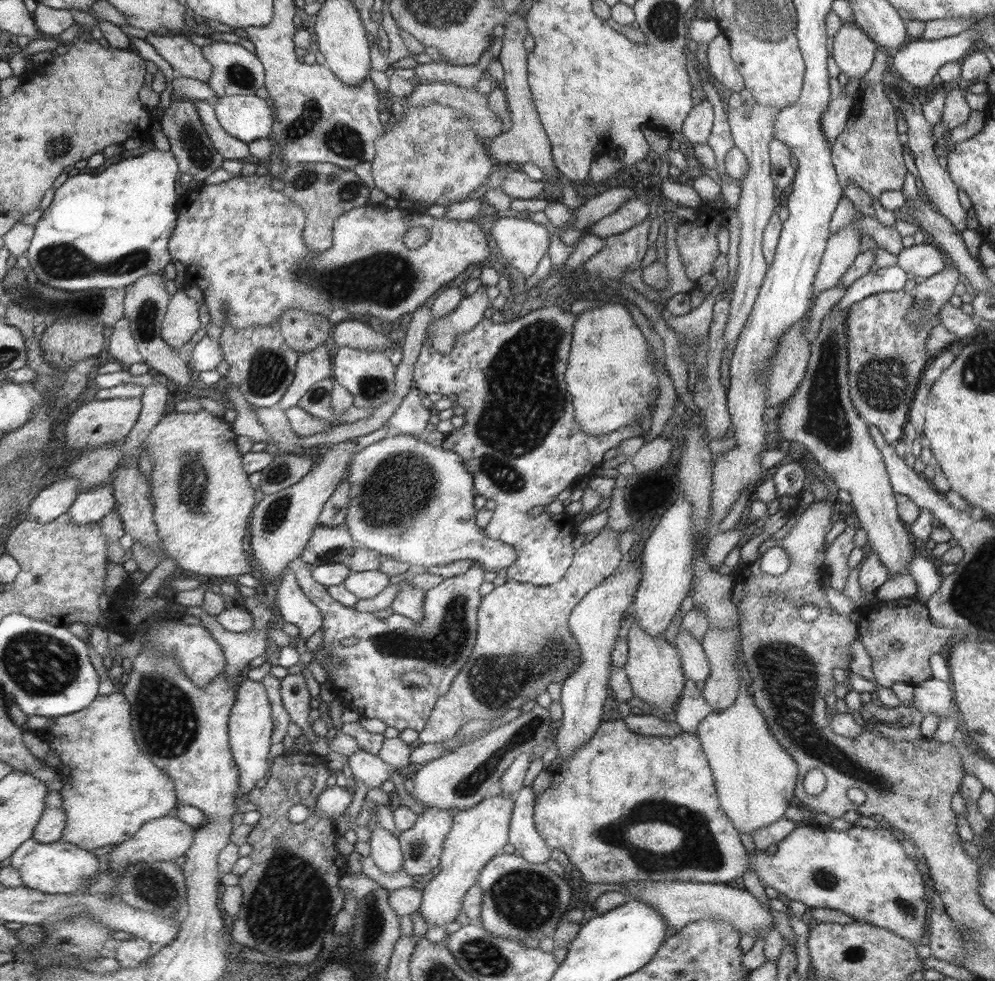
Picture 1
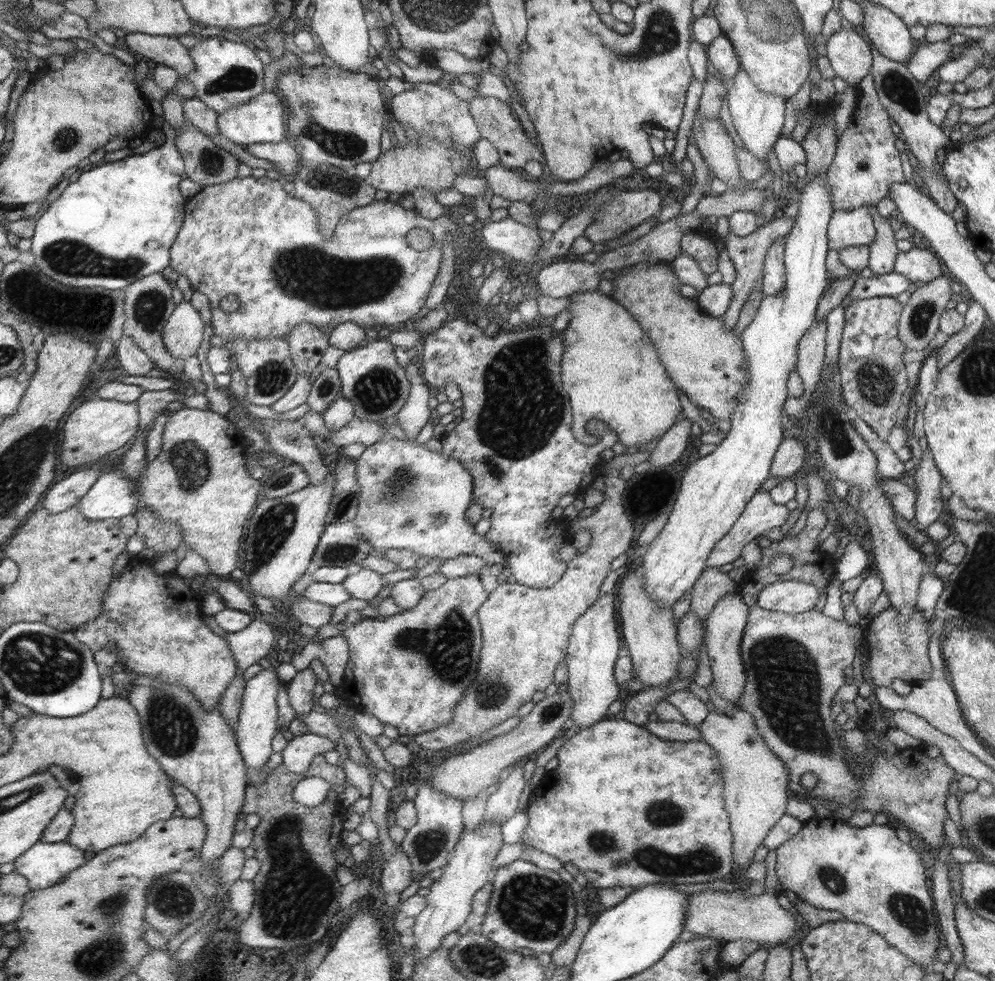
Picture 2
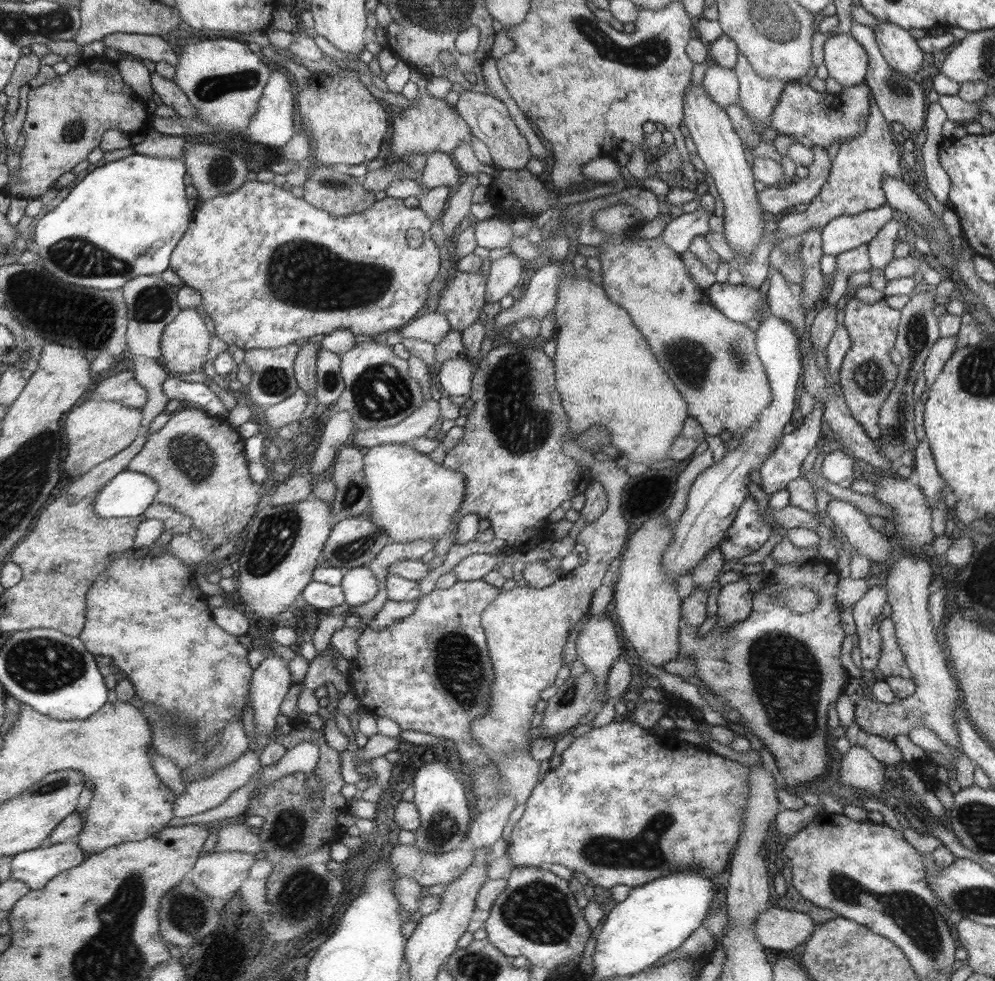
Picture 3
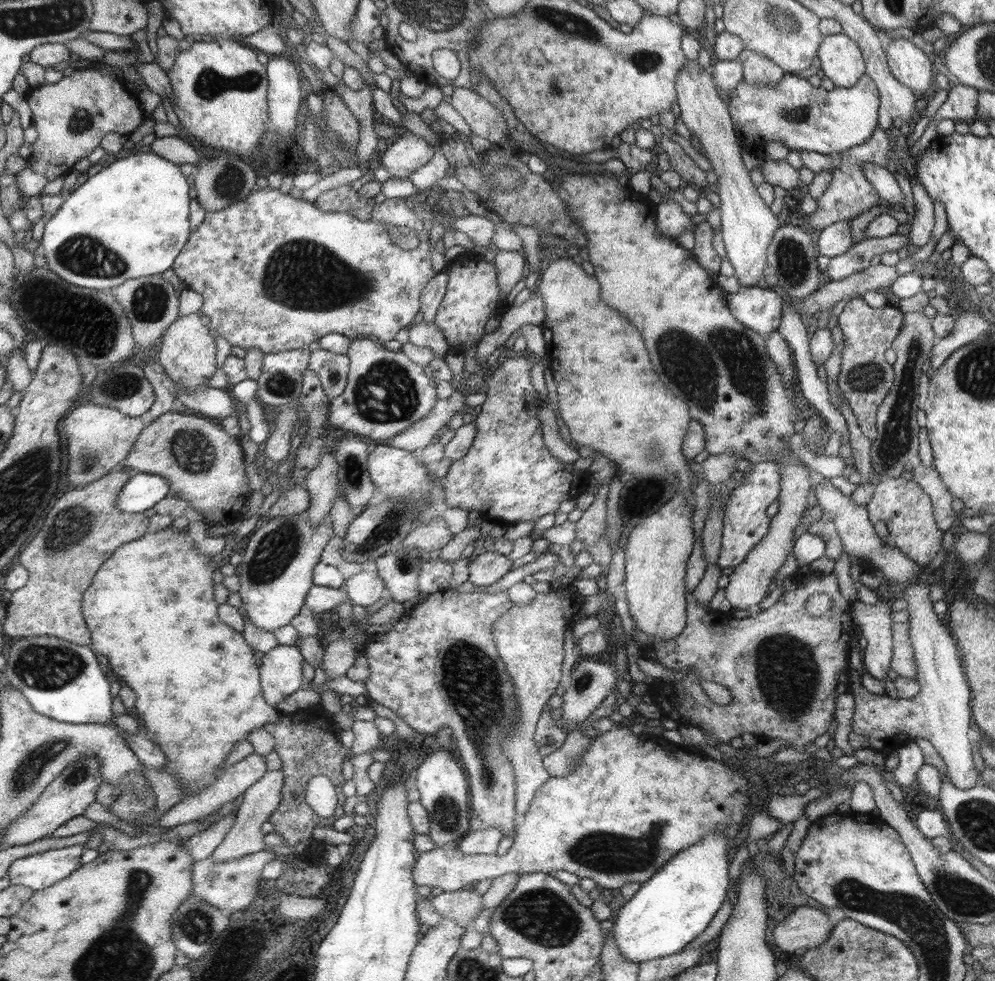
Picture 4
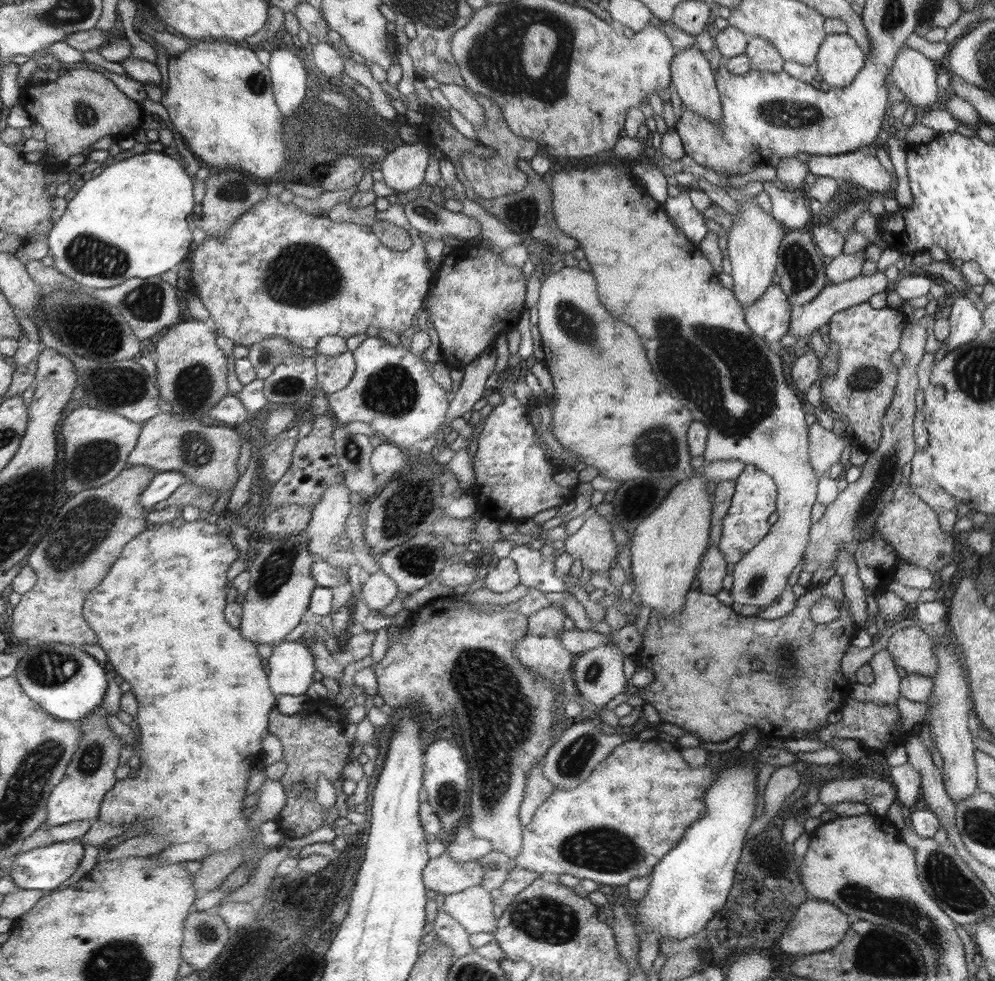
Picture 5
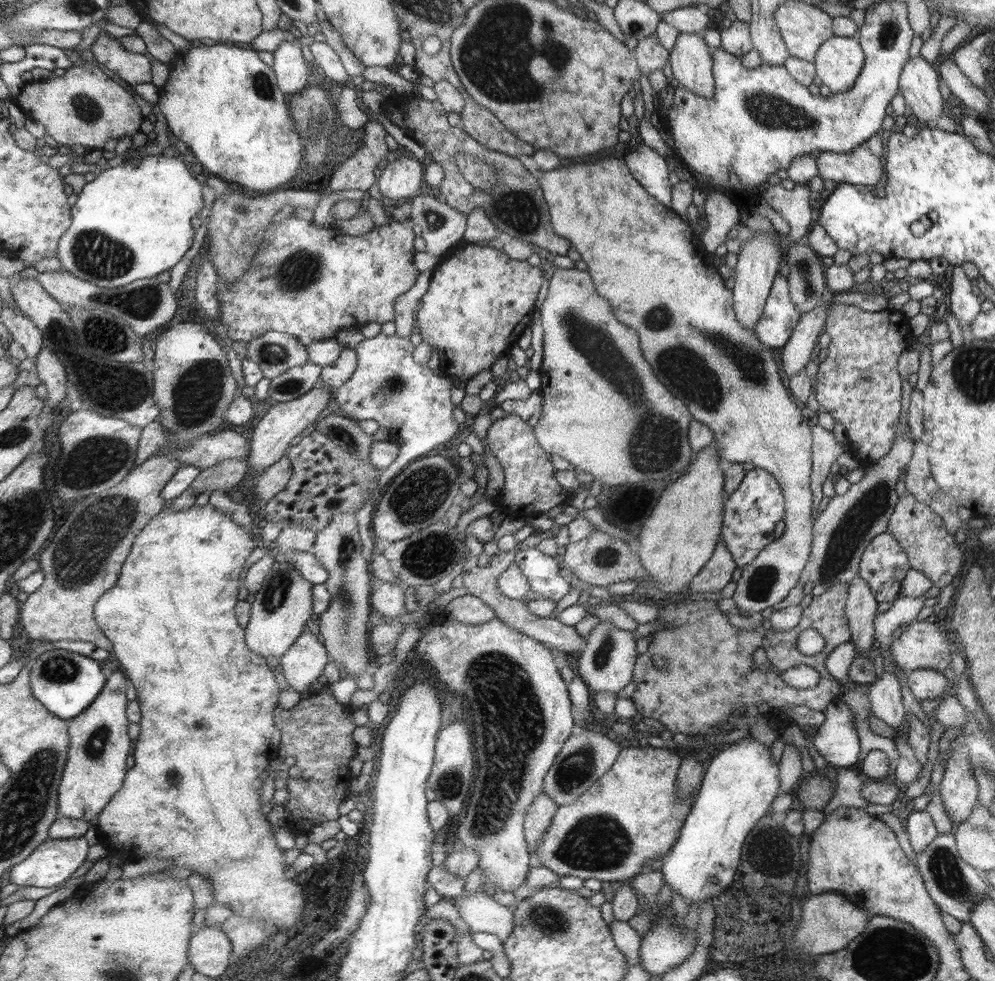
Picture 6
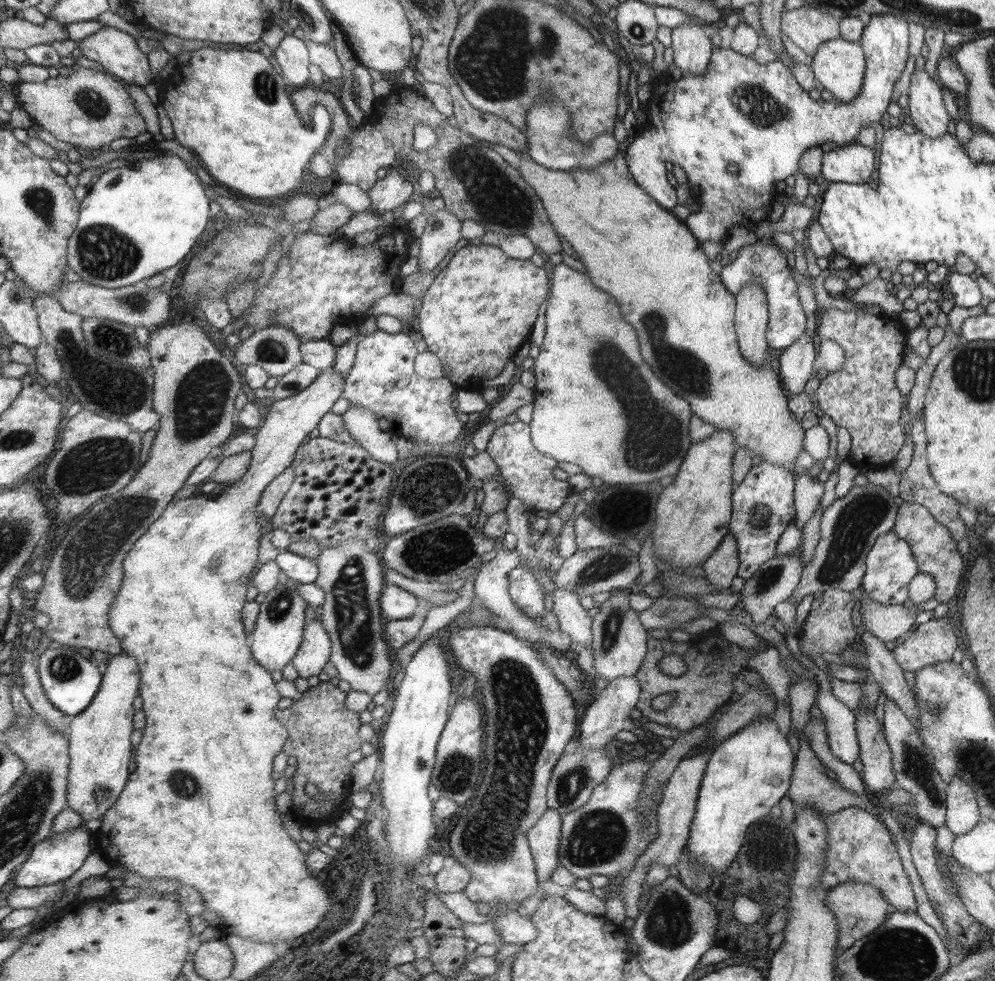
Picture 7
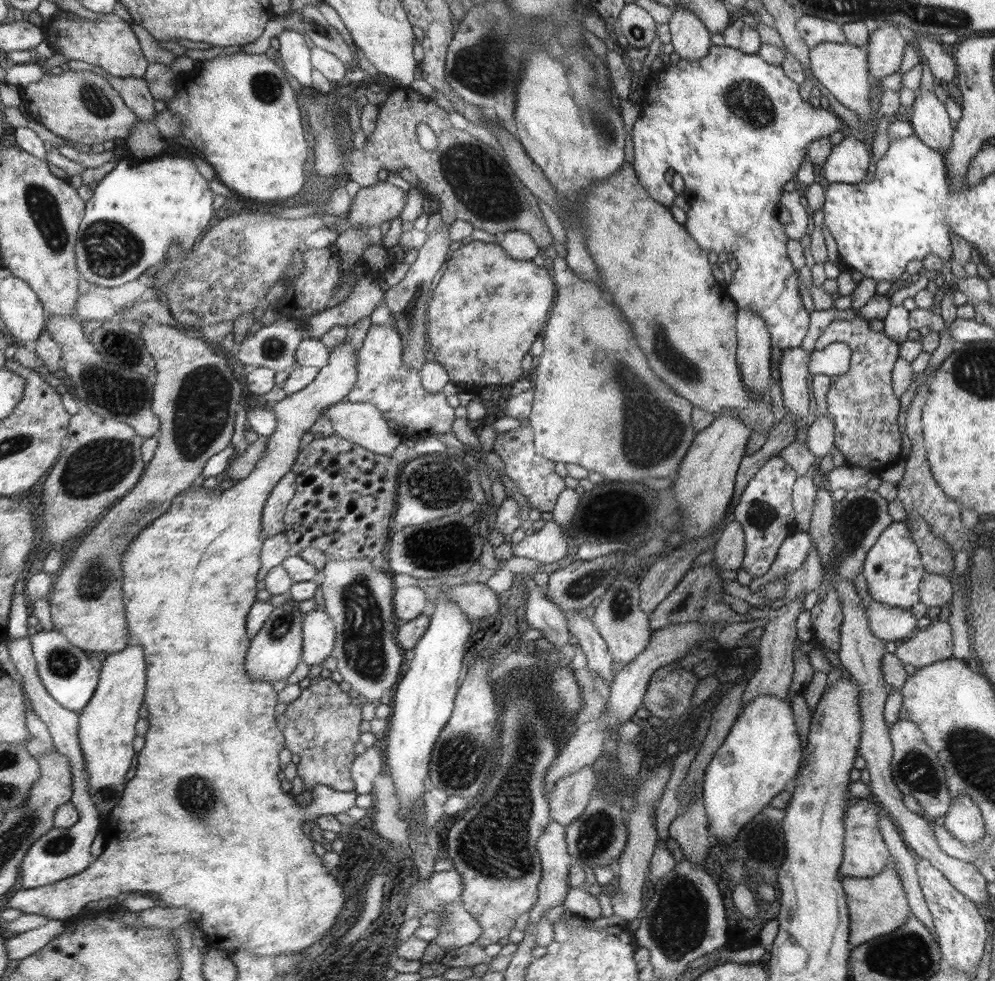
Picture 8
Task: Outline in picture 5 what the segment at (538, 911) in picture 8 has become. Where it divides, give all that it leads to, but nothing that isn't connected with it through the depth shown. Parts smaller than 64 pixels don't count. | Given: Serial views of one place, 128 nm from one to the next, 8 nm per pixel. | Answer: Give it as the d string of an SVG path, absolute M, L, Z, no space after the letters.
M539 760L529 774L525 799L519 810L519 819L524 827L532 822L537 809L555 792L555 785L543 775L542 769L542 760Z

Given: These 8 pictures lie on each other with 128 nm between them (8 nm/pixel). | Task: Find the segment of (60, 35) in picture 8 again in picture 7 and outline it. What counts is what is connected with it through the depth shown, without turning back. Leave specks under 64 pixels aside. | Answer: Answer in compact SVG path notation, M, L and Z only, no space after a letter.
M105 26L96 34L77 41L77 44L86 58L102 64L110 74L115 74L122 78L126 85L146 87L148 84L153 83L149 58L146 53L140 51L136 42L137 39L134 39L134 36L130 36L128 32L118 30L114 26Z

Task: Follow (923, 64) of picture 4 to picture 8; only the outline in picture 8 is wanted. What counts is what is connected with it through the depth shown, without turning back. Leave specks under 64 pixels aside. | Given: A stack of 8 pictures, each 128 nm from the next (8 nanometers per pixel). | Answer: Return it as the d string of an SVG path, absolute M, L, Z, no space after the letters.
M918 90L912 114L912 128L916 136L941 154L950 150L952 142L952 120L946 114L944 104L934 93Z

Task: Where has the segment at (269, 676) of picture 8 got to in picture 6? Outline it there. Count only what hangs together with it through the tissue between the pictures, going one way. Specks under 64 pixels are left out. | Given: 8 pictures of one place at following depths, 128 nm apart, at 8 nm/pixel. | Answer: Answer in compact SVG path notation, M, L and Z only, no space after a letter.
M275 553L274 566L268 572L262 588L254 593L255 600L251 603L251 620L245 629L246 643L252 652L265 659L268 656L281 658L287 654L293 644L299 640L300 634L306 628L308 618L314 615L313 584L306 581L292 567L286 563L286 558Z

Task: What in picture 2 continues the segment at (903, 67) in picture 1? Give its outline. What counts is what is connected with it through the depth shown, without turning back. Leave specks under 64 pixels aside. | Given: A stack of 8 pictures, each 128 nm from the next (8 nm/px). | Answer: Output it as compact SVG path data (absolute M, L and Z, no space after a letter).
M922 41L921 47L913 52L911 60L904 65L918 82L926 82L934 70L951 59L948 55L951 48L952 45L945 41L934 43Z

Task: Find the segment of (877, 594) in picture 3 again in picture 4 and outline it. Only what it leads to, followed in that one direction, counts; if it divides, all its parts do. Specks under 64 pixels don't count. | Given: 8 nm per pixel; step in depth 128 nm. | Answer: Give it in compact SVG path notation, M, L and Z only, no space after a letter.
M879 599L874 605L857 600L852 607L855 623L860 625L860 633L868 641L862 650L862 662L866 670L882 682L888 678L893 657L891 614L886 599Z

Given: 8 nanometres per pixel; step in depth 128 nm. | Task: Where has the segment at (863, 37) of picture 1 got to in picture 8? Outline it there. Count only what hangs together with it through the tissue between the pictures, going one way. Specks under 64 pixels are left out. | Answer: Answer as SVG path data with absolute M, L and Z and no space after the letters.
M848 42L846 44L820 43L810 49L809 57L811 72L816 80L828 89L830 95L842 103L842 106L856 112L862 120L873 120L874 123L882 120L883 114L870 106L871 70L865 49L850 45Z

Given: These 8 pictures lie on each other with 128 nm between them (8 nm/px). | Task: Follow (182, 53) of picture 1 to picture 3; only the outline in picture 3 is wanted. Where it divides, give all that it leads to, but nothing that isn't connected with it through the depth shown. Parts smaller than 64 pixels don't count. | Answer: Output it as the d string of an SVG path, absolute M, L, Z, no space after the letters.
M118 33L106 36L103 42L111 49L140 56L155 63L166 61L176 66L180 62L179 51L160 36Z

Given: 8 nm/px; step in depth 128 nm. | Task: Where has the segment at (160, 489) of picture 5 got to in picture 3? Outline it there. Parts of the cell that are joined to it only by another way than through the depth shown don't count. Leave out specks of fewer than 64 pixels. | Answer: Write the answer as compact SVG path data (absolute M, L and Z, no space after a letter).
M126 470L100 492L96 511L113 519L134 519L154 503L158 483L146 474Z

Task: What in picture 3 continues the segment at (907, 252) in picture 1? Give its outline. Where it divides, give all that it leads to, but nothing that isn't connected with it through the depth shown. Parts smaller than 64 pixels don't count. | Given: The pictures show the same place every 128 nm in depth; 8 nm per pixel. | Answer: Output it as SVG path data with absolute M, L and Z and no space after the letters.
M910 254L907 257L894 258L884 266L881 273L888 282L906 277L913 278L915 272L919 270L919 272L923 273L923 277L928 285L931 288L935 288L945 278L945 274L934 263L928 263L928 259L930 258L921 257L916 259L916 257L910 256Z

